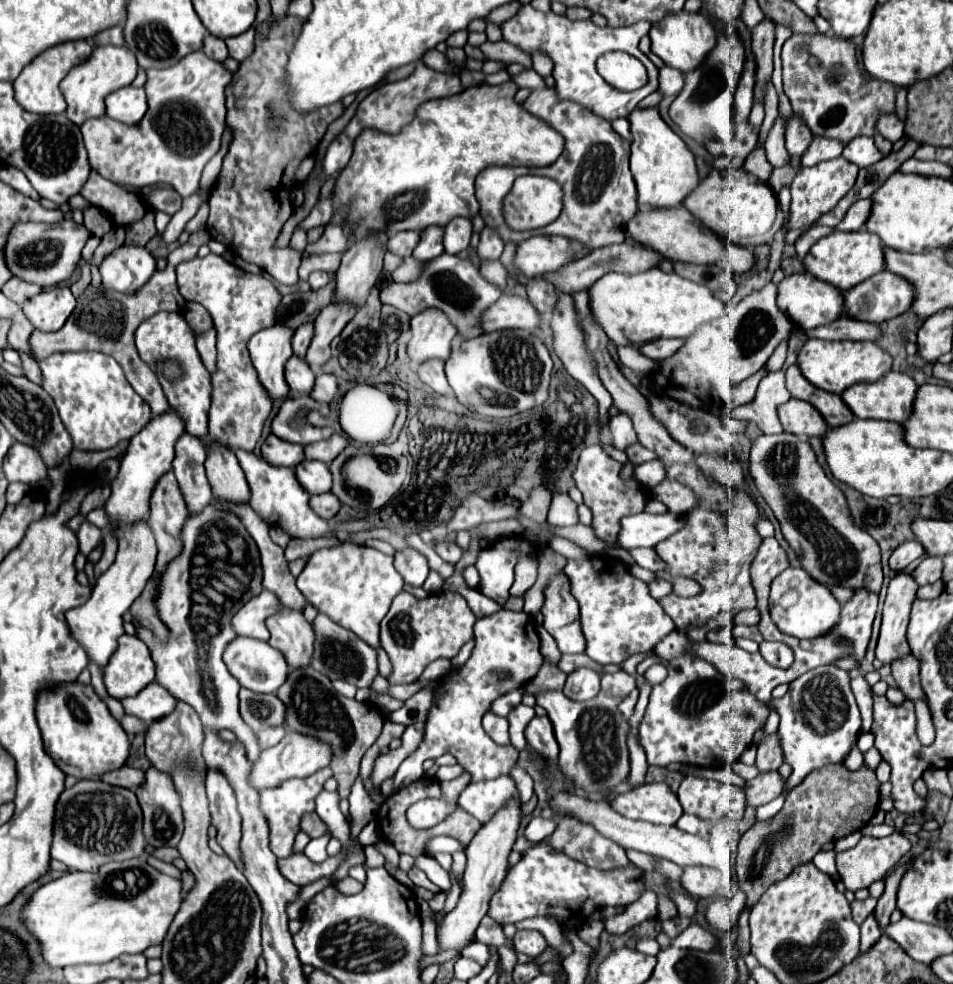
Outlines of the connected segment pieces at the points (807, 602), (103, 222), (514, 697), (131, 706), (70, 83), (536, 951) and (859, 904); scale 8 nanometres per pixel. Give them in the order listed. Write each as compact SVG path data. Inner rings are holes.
M789 567L781 575L777 575L771 583L771 599L769 611L775 625L797 639L815 639L827 635L839 623L841 603L833 597L833 593L823 585L811 579L801 567Z
M91 205L89 209L85 209L85 227L95 237L103 237L111 229L111 219L99 207Z
M513 689L513 691L501 695L501 697L495 701L493 707L491 707L491 711L493 711L495 715L499 715L499 717L507 717L509 711L521 703L521 697L523 697L523 689Z
M157 681L141 689L135 697L125 697L121 703L127 715L135 715L145 723L153 723L175 709L175 697Z
M105 45L105 47L95 47L91 57L83 63L71 69L71 73L63 79L63 97L67 101L67 111L65 115L75 123L81 125L87 119L93 117L103 117L105 115L105 97L119 87L127 87L133 83L137 75L137 61L133 53L125 47L115 47L115 45Z
M517 931L513 943L521 953L529 957L539 957L547 949L547 941L539 931Z
M869 897L869 899L865 899L865 901L857 901L857 899L855 899L855 901L851 903L851 911L853 911L855 923L861 925L861 923L873 913L875 905L877 905L877 899L873 899L873 897Z

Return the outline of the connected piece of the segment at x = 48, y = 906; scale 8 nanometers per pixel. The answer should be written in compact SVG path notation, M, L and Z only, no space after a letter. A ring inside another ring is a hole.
M129 859L121 863L101 865L97 873L67 871L59 879L39 887L23 909L27 927L41 941L43 957L51 967L69 967L83 963L107 963L123 953L143 953L151 945L159 945L179 911L183 901L181 879L169 877L145 859Z

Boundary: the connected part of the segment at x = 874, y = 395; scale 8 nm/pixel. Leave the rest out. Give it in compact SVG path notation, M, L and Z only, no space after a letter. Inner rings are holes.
M891 371L887 377L881 377L881 381L875 381L875 385L851 385L851 389L847 389L847 393L841 395L841 399L859 419L883 419L883 421L901 423L911 415L915 393L917 393L917 383L907 373Z

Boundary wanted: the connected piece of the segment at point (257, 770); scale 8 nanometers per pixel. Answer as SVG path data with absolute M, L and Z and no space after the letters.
M287 731L285 737L275 747L269 747L261 753L259 761L251 769L251 783L257 789L275 787L281 781L291 779L291 777L307 777L327 767L329 763L331 763L331 745L327 745L325 741L315 741L315 737L303 737L303 733Z

